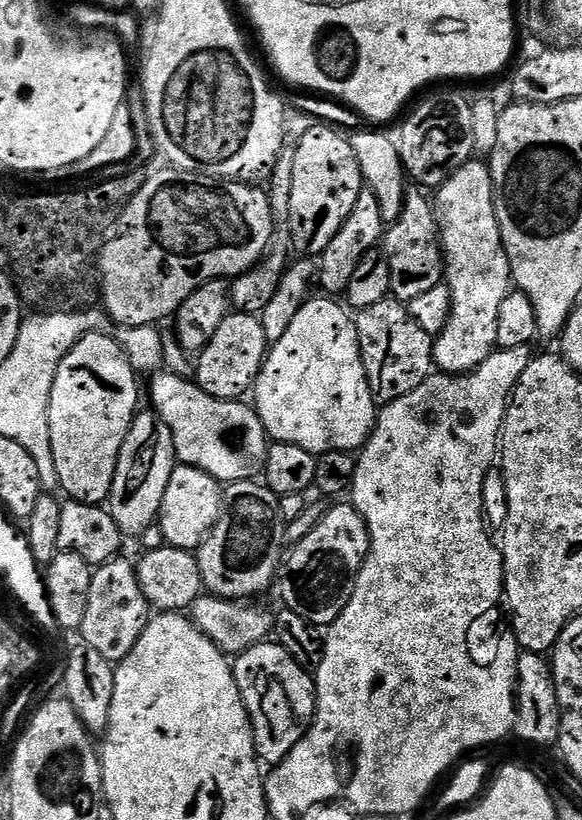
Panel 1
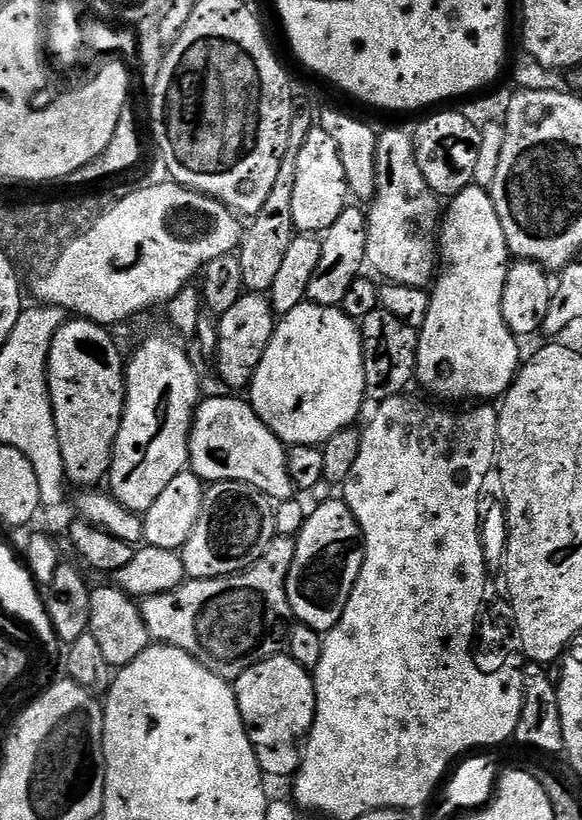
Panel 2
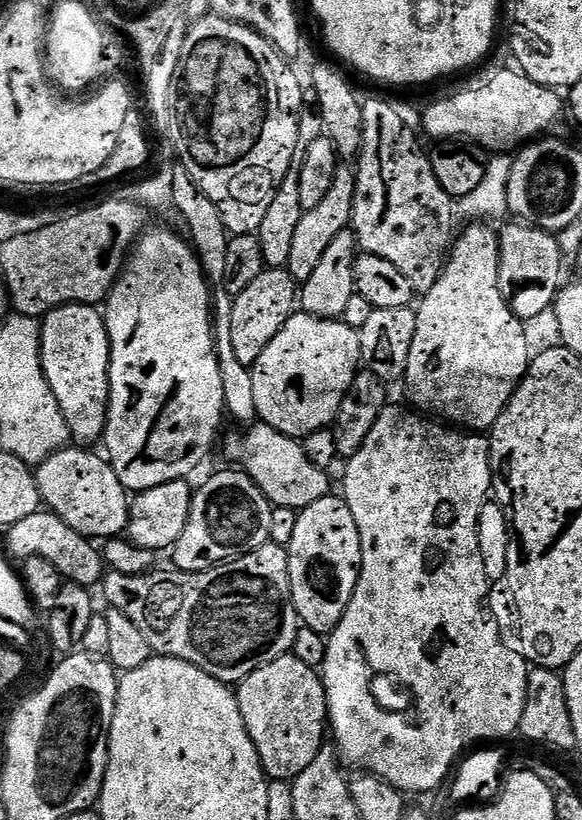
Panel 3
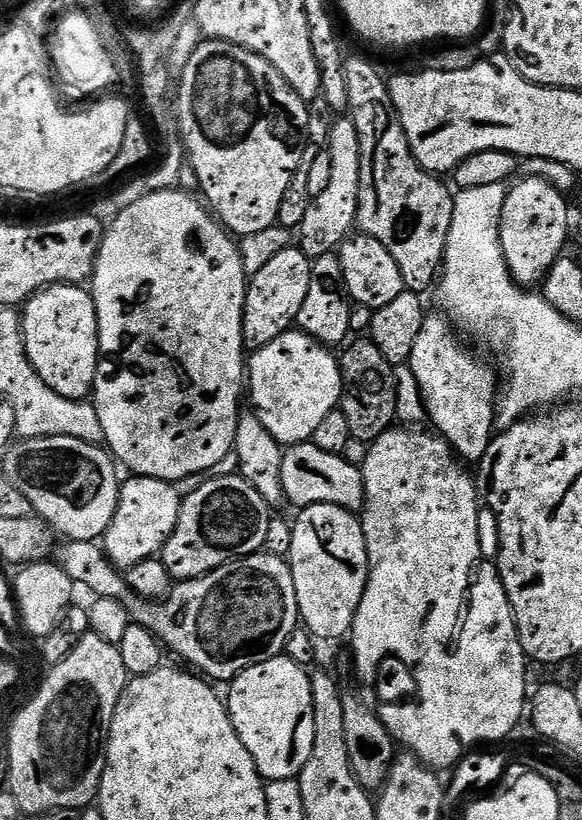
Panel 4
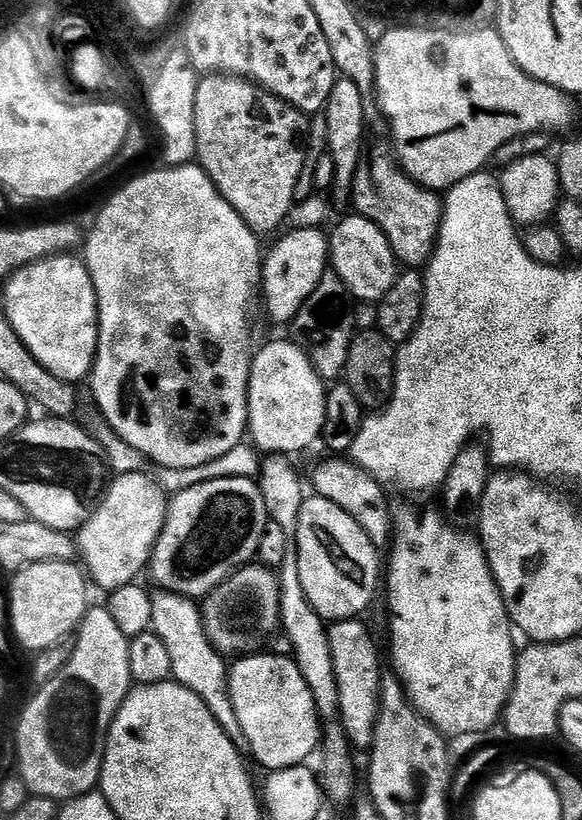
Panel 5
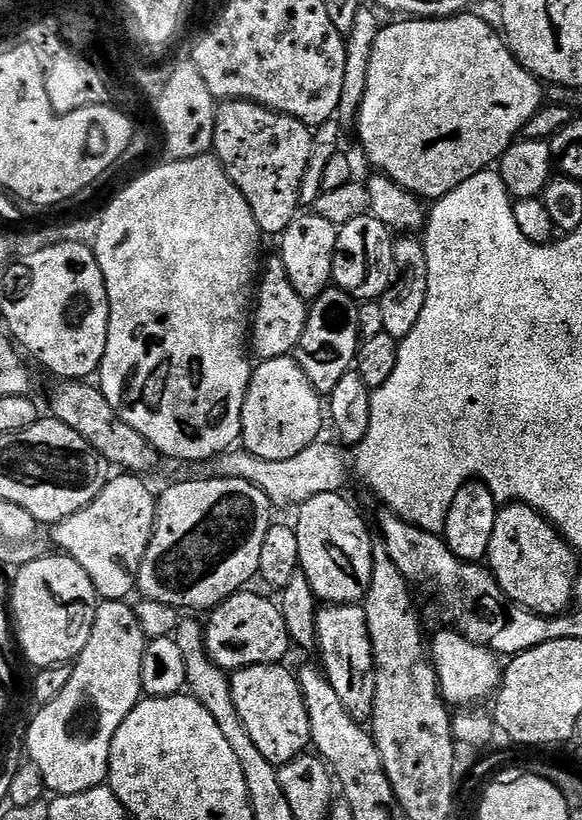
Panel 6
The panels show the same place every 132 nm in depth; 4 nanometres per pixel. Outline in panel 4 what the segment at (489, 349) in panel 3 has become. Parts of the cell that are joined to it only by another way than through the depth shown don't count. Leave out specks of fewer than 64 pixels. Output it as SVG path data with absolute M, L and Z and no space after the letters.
M425 315L422 334L418 334L418 342L414 342L410 367L420 388L420 400L427 419L432 419L431 427L448 441L461 461L479 462L486 454L497 427L498 372L488 364L479 364L456 341L453 325L440 316Z

